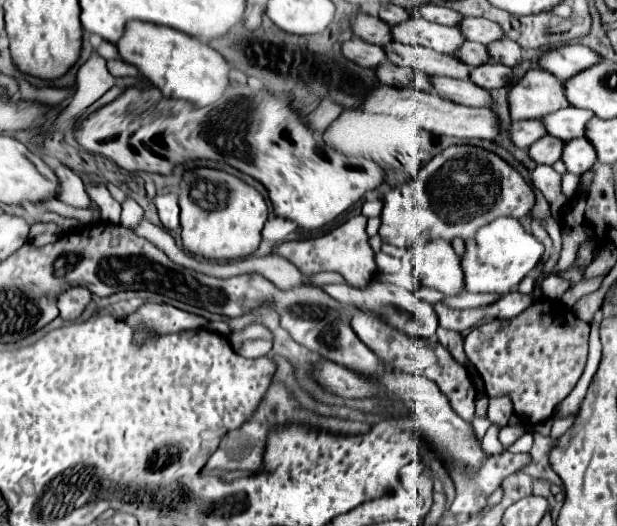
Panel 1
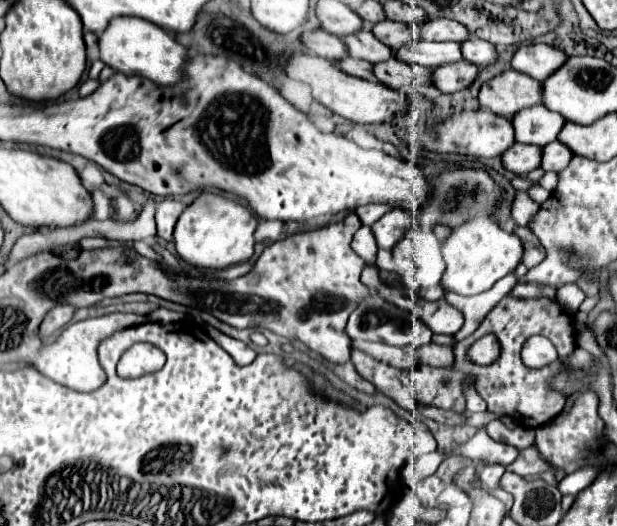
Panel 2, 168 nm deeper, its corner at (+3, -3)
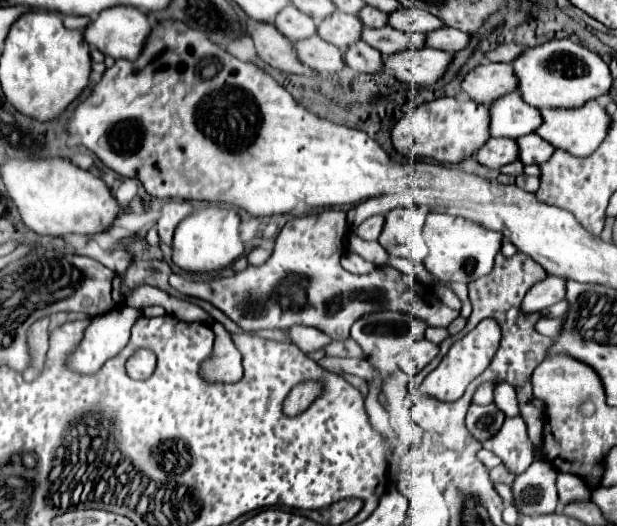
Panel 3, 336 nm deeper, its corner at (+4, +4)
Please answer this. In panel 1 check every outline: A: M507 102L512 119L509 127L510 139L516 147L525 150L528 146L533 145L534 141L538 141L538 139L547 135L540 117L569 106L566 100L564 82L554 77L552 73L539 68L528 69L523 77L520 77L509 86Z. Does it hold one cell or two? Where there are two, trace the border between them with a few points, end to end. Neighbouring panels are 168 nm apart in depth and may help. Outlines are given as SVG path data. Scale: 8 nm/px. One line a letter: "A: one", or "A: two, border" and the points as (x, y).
A: two, border (512, 120), (534, 118), (539, 120)

